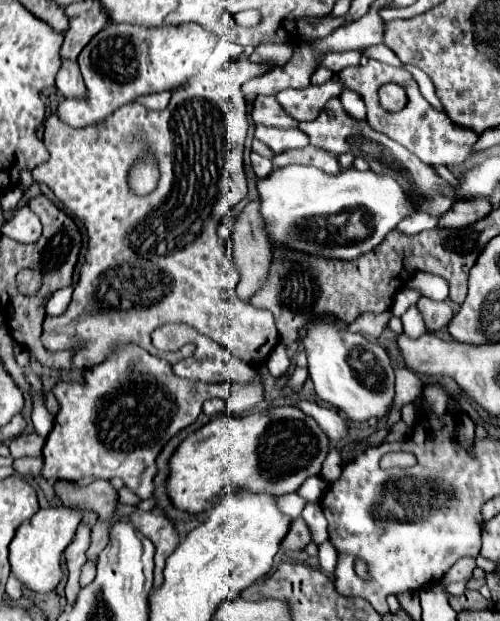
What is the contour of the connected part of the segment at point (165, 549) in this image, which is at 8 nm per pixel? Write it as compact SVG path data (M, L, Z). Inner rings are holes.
M133 511L129 517L129 523L139 529L145 537L149 537L153 541L153 545L157 547L155 553L155 589L163 583L163 567L165 567L165 559L175 551L175 547L179 545L179 533L173 527L173 523L161 515L161 513L153 513L153 511Z

